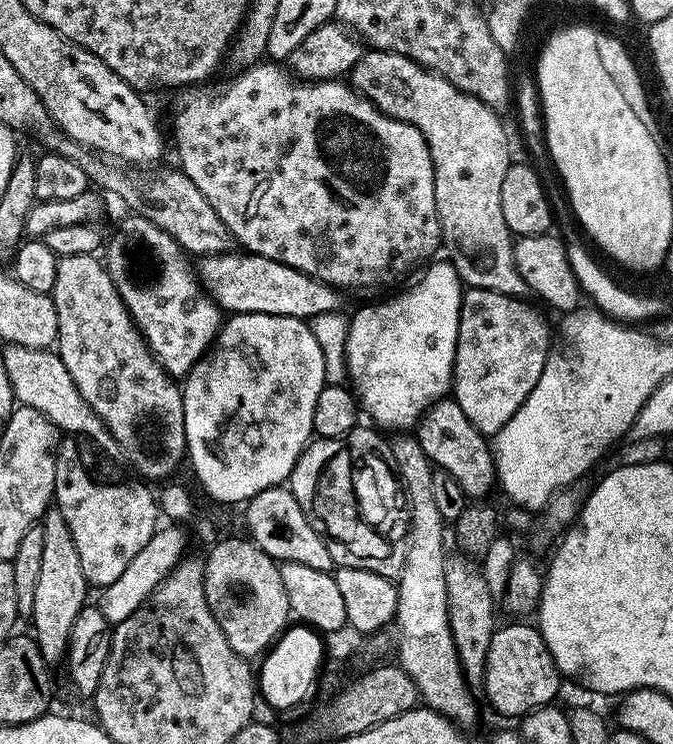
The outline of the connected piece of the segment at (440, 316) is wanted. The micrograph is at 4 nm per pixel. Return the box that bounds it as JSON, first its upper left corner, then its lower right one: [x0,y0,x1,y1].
[345,259,466,429]

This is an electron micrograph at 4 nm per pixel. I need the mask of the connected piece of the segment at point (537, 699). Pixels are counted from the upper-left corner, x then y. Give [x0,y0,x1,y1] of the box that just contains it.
[482,622,562,718]

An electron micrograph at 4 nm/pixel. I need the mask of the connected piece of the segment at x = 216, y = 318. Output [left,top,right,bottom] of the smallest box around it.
[106,214,222,377]

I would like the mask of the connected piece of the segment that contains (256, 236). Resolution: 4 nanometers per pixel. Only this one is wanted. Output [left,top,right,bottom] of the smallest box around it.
[172,62,442,290]

